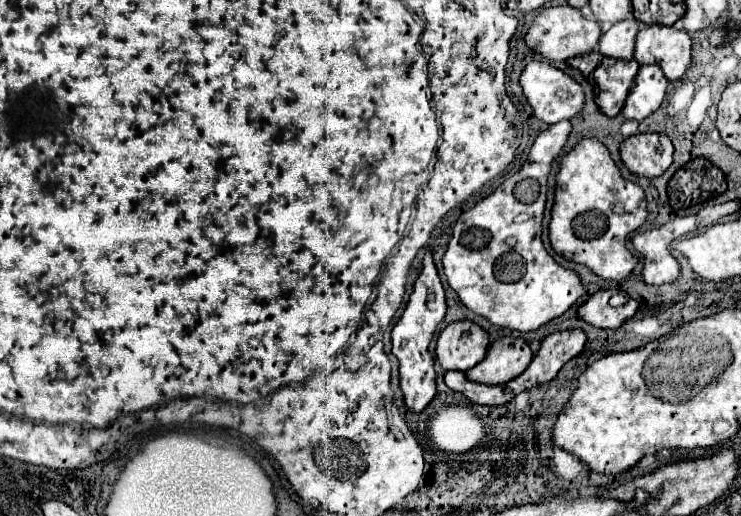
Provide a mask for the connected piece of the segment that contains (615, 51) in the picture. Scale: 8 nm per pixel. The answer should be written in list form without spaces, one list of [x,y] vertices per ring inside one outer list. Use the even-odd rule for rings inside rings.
[[[630,17],[626,21],[620,21],[612,25],[598,43],[598,51],[606,57],[616,57],[616,59],[632,59],[634,57],[634,43],[636,43],[636,33],[640,31],[640,23]]]

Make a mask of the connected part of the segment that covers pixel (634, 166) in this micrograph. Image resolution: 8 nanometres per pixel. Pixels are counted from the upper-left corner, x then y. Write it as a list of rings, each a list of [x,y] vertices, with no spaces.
[[[638,133],[620,145],[622,163],[636,175],[660,177],[672,165],[672,141],[664,133]]]

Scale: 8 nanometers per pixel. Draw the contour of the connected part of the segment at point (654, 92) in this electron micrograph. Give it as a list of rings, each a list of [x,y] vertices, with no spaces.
[[[658,65],[640,67],[640,71],[634,79],[634,87],[630,89],[630,95],[622,109],[622,115],[626,119],[634,119],[634,121],[646,119],[664,101],[666,87],[668,87],[668,79],[664,77],[664,73]]]

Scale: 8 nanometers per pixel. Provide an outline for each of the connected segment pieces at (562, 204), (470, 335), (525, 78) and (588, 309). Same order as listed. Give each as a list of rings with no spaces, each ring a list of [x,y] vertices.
[[[582,139],[562,157],[550,221],[550,243],[558,255],[590,267],[602,279],[624,281],[638,265],[638,257],[626,249],[626,237],[646,221],[646,215],[642,187],[620,175],[598,139]]]
[[[456,321],[448,325],[436,343],[436,355],[444,371],[466,371],[486,357],[488,333],[472,321]]]
[[[530,61],[526,65],[526,69],[522,71],[520,85],[524,89],[528,103],[534,109],[534,115],[548,125],[564,121],[564,119],[572,119],[584,107],[582,85],[578,81],[574,81],[570,75],[566,75],[564,71],[548,65],[546,61]]]
[[[602,289],[602,291],[596,291],[594,295],[590,295],[590,299],[578,307],[578,317],[594,327],[620,329],[624,325],[624,321],[628,321],[630,317],[636,315],[640,305],[636,299],[628,299],[626,305],[612,307],[608,301],[614,293],[620,293],[620,291],[618,289]]]

